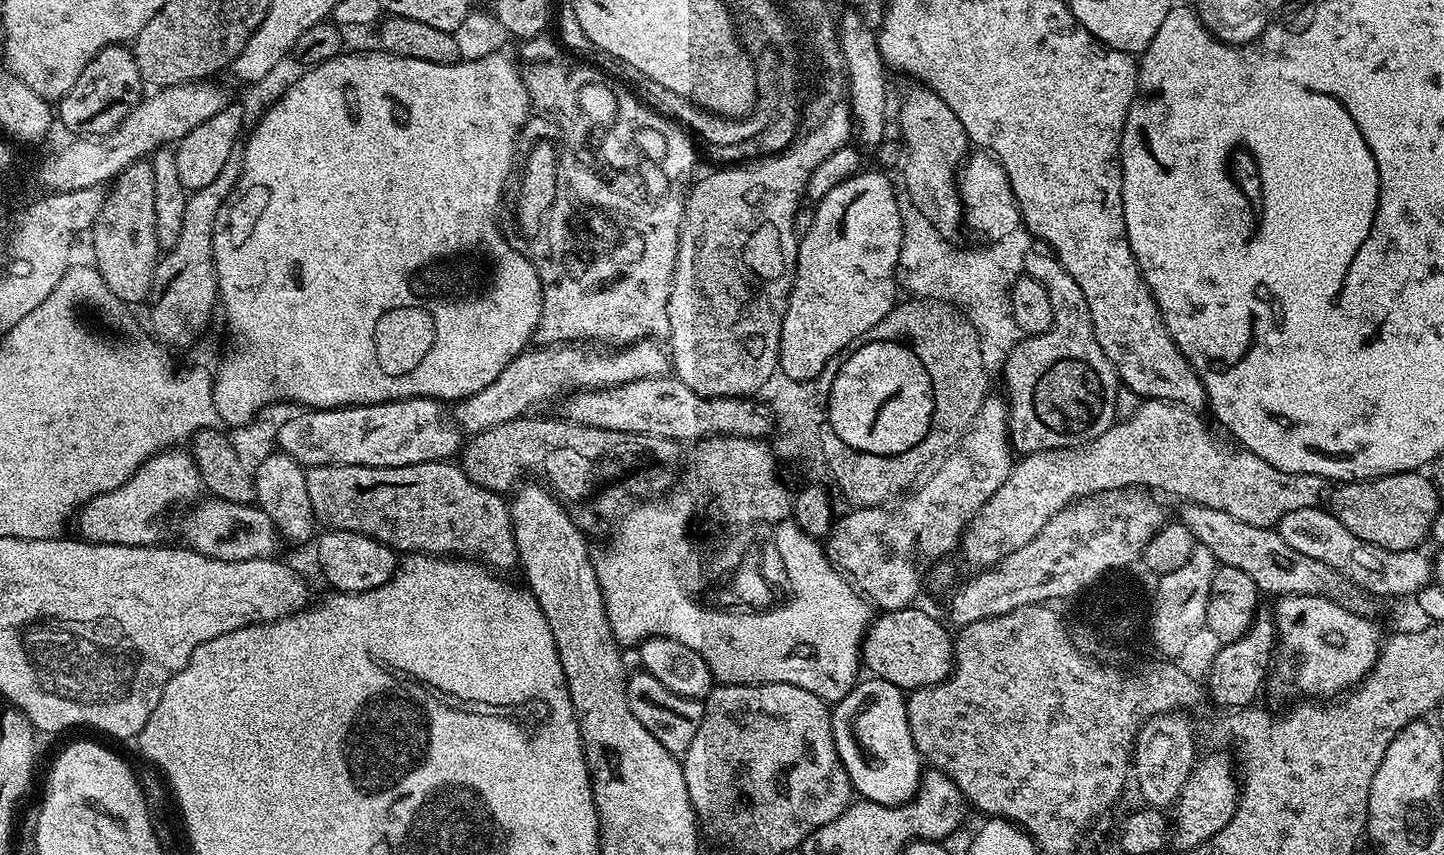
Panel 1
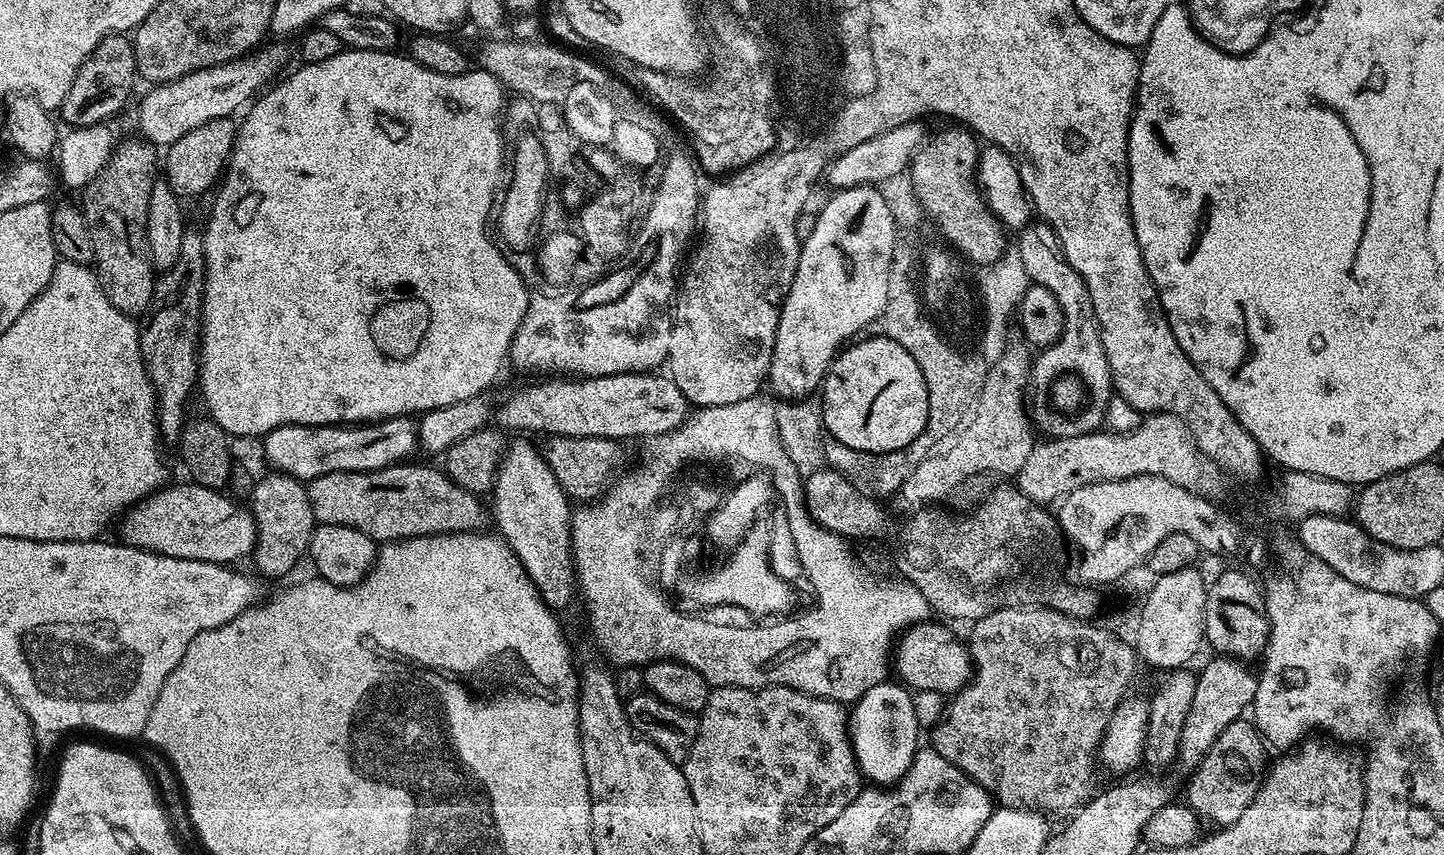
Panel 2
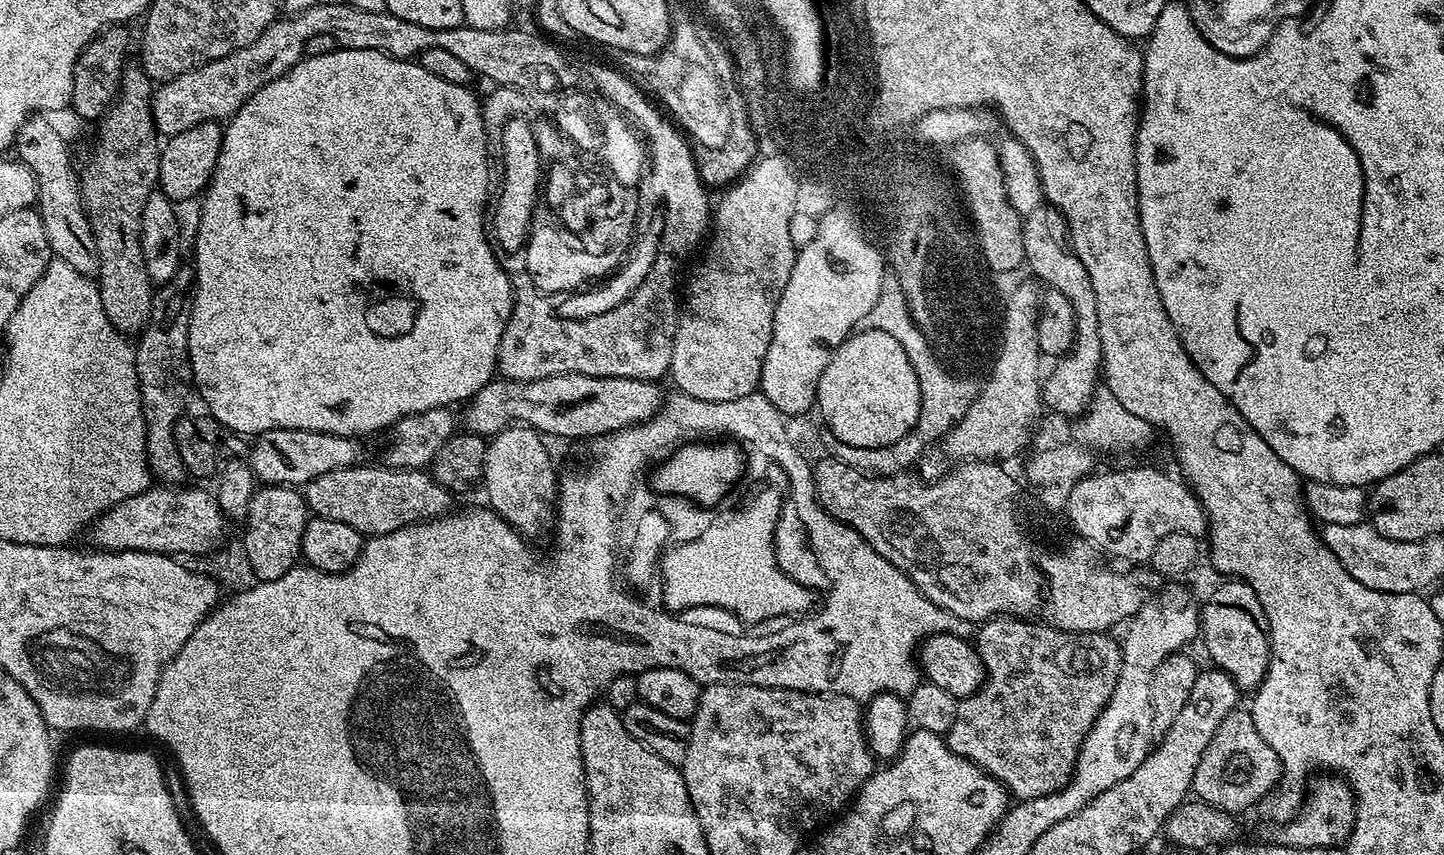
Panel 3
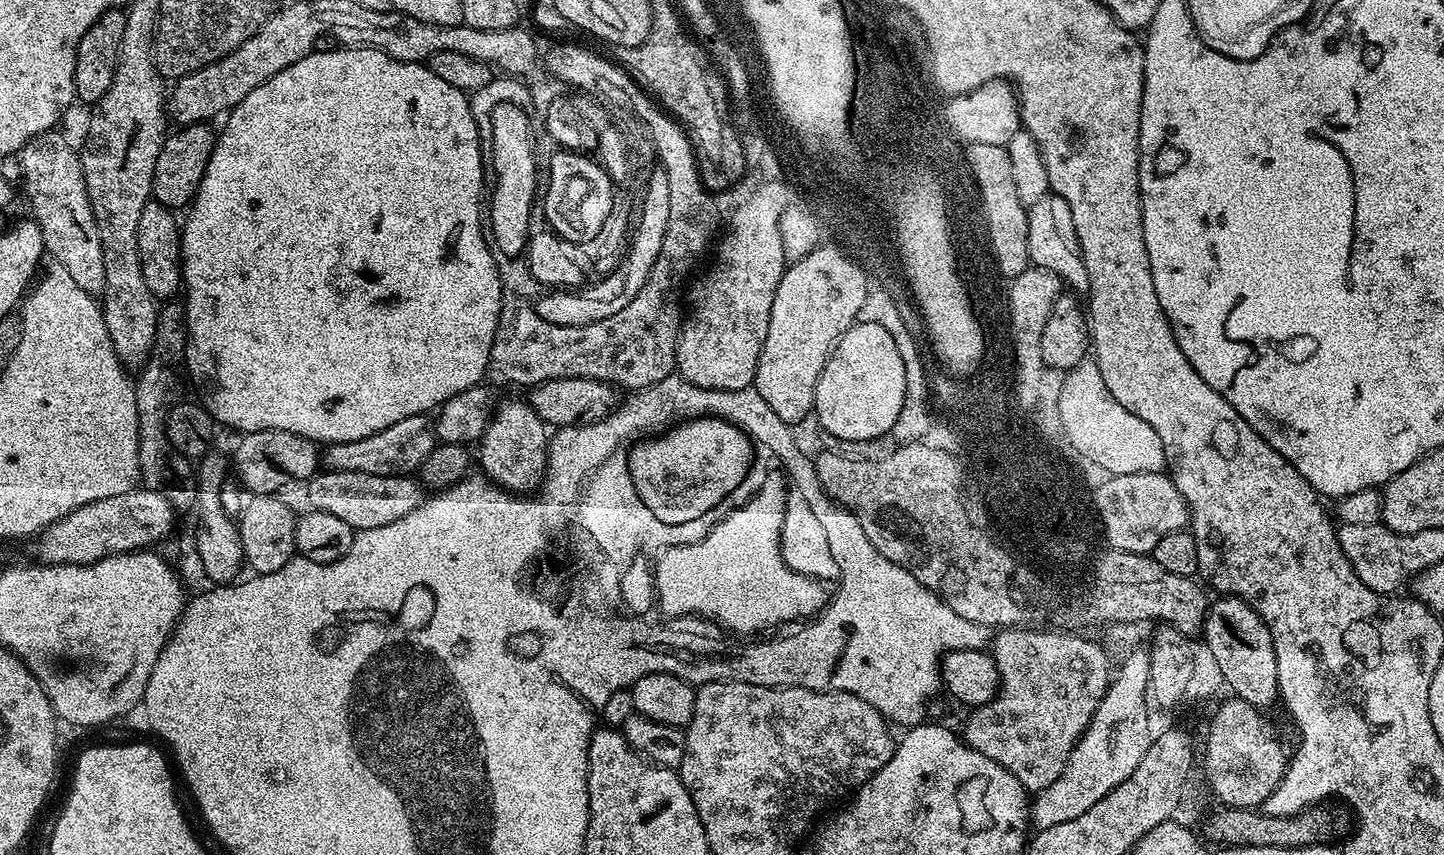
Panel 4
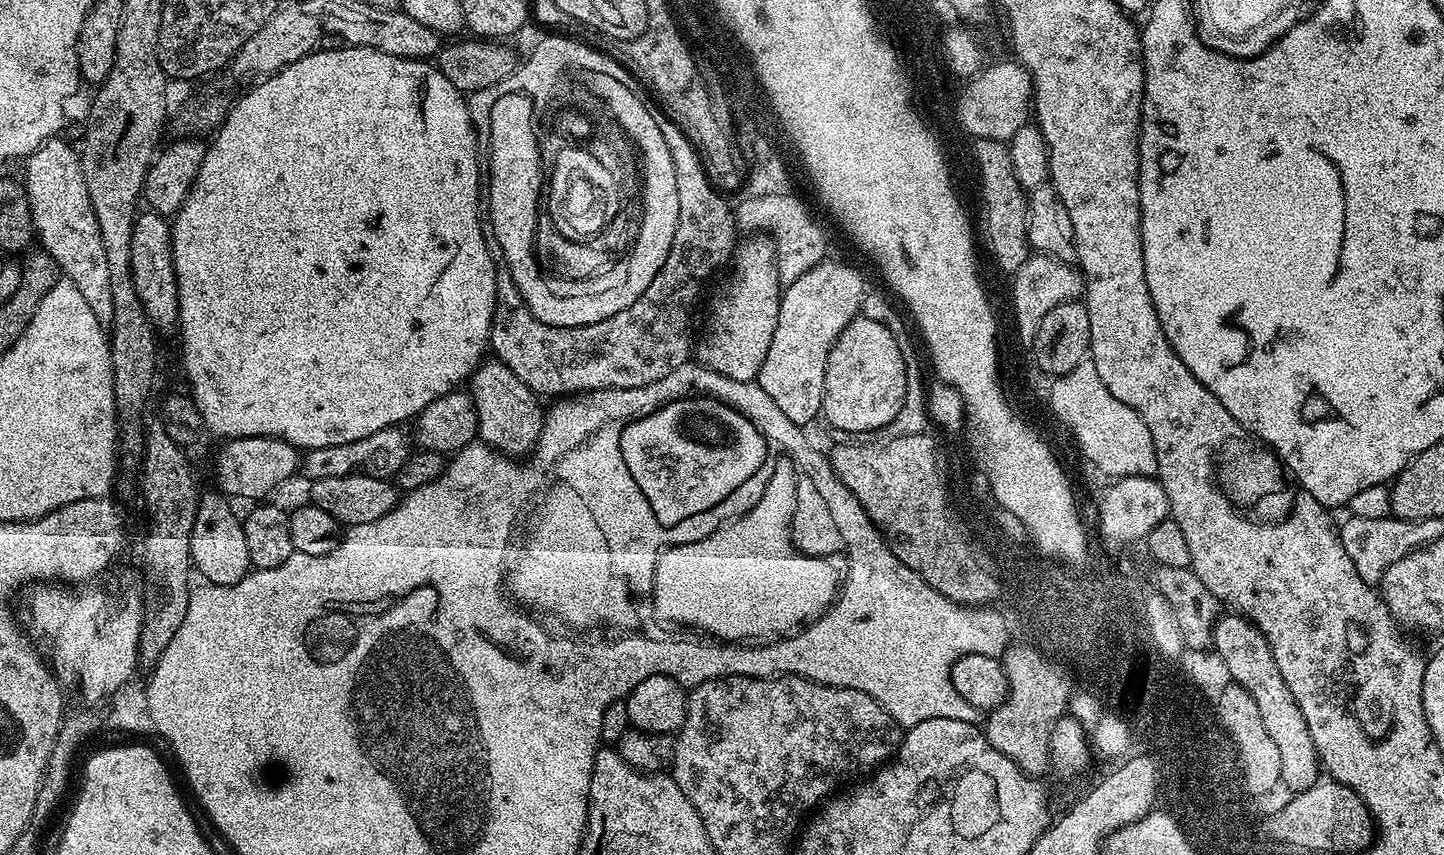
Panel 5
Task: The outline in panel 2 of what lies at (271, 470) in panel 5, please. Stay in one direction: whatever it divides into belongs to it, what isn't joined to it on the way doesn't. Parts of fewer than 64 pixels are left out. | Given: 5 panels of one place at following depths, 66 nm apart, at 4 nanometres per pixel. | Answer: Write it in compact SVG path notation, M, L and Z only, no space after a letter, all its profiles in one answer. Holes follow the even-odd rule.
M395 416L389 420L374 420L366 424L327 424L306 425L287 424L270 430L262 438L264 456L272 463L271 467L295 480L307 482L314 478L322 478L322 474L335 472L380 472L384 468L391 468L394 464L405 463L408 456L418 448L416 439L417 421L412 416Z

